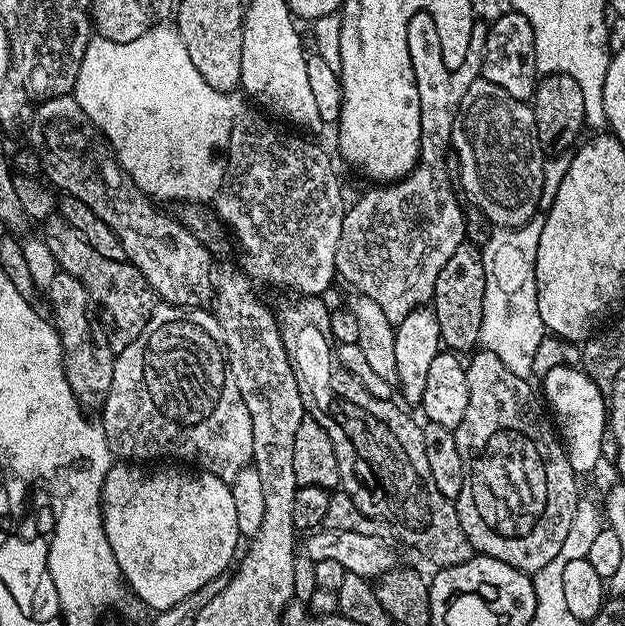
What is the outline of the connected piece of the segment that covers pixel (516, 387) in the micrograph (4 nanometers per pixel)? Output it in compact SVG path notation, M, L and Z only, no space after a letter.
M481 348L473 356L465 366L467 412L463 412L463 420L455 427L459 456L463 456L465 465L463 492L455 500L459 524L463 524L463 532L467 532L467 540L478 555L503 560L503 564L511 564L516 570L536 572L558 555L570 531L579 499L579 478L568 463L554 423L547 414L545 419L530 383L515 376L495 352Z

